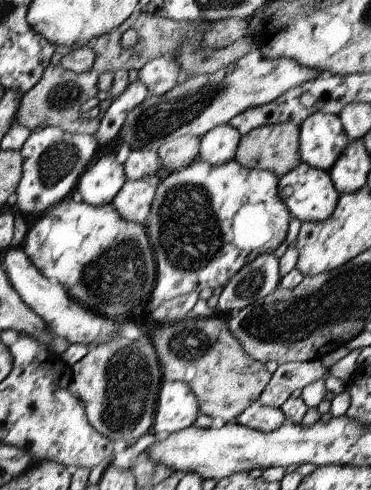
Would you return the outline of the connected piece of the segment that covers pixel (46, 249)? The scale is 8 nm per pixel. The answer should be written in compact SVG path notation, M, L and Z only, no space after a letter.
M71 196L51 207L46 214L39 215L38 221L27 231L22 248L28 259L51 281L63 284L73 300L86 308L107 316L108 319L122 317L130 313L136 305L146 301L154 289L156 262L152 247L148 243L146 225L124 219L116 211L114 204L92 207L92 204L76 203Z

